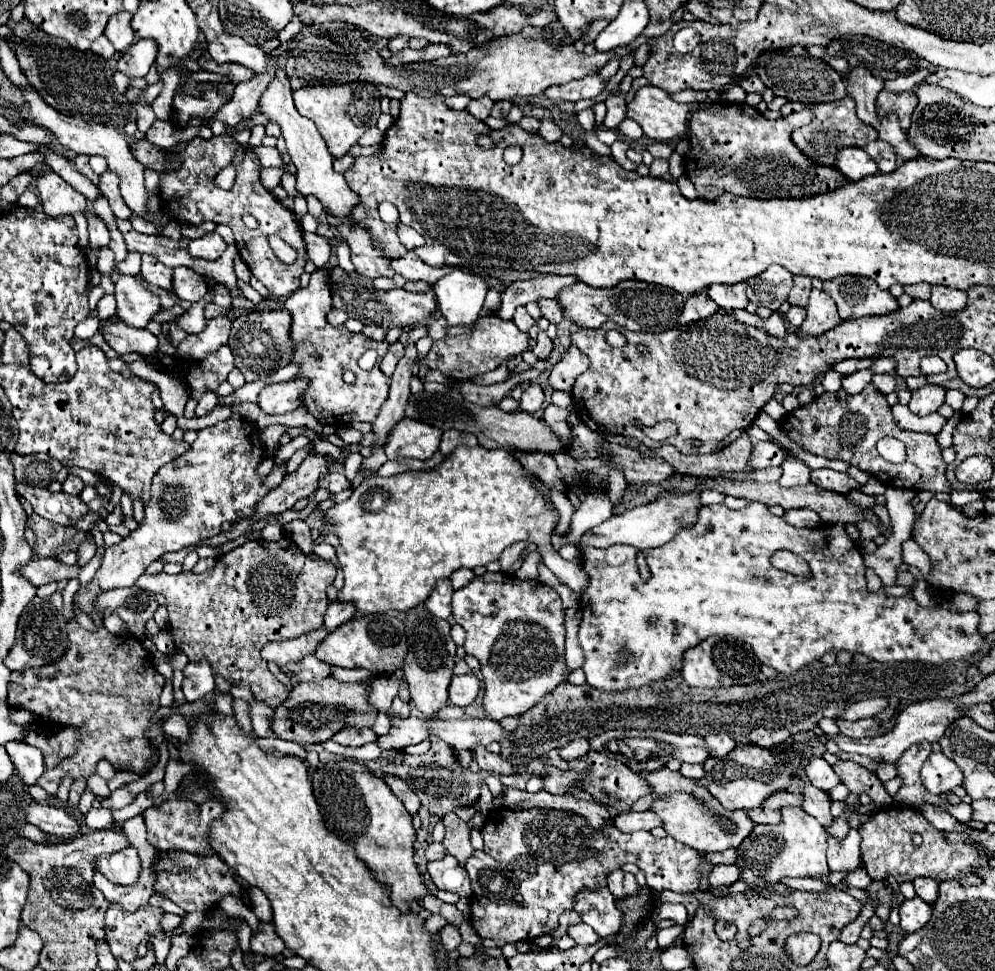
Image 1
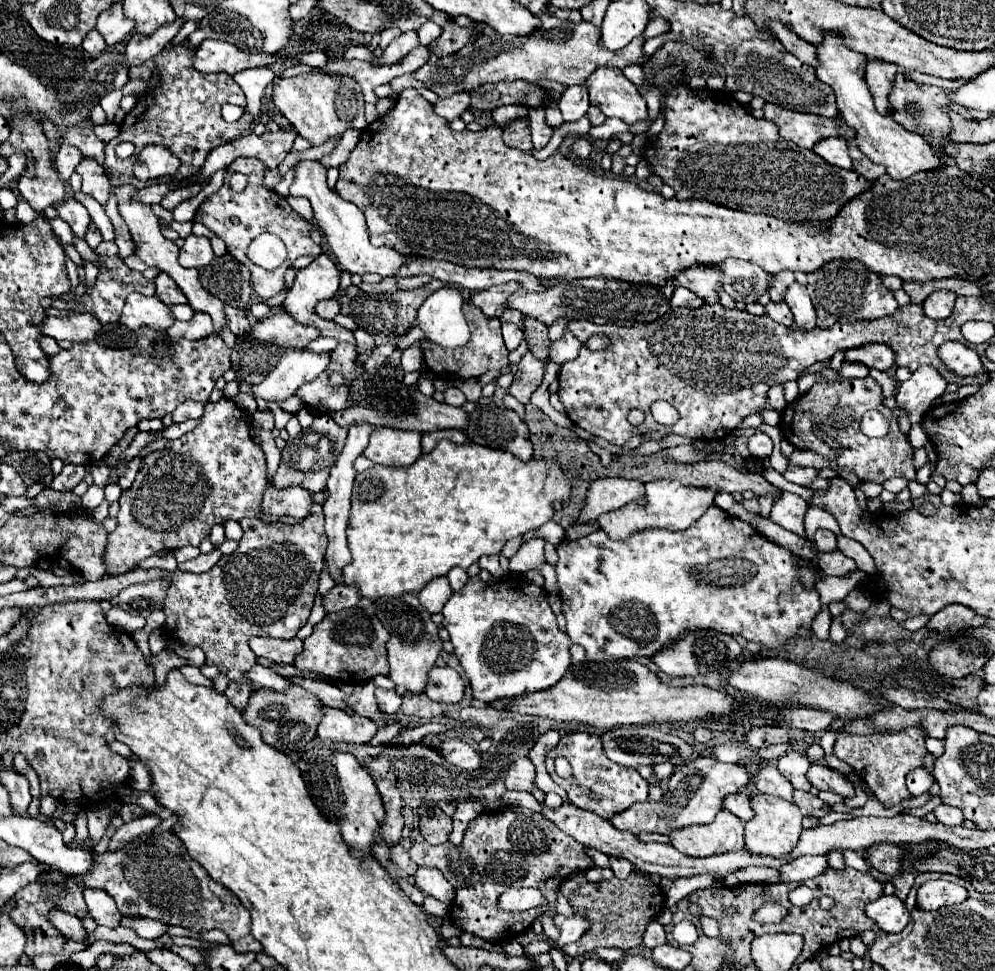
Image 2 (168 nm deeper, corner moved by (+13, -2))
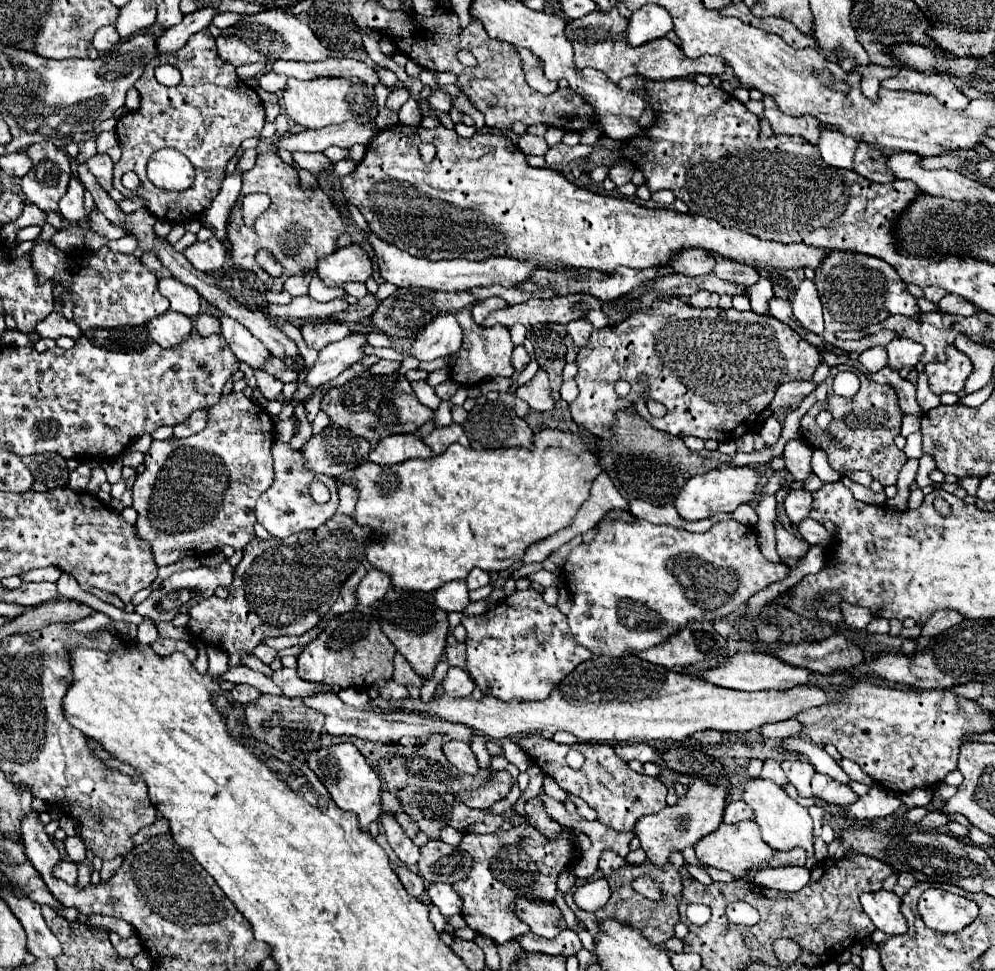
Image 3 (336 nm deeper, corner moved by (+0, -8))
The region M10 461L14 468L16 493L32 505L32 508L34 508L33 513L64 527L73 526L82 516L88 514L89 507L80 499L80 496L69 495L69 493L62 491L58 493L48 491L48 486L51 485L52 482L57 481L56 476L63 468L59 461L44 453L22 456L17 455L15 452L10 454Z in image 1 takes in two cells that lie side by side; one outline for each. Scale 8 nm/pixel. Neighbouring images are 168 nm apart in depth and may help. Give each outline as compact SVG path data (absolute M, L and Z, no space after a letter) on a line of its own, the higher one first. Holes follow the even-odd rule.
M12 452L10 461L13 464L15 482L29 487L48 488L57 481L56 476L63 468L59 461L44 453L17 455Z
M15 482L15 488L17 495L32 505L33 513L64 527L73 526L89 512L88 505L80 496L62 491L51 493L48 488L29 487L18 482Z

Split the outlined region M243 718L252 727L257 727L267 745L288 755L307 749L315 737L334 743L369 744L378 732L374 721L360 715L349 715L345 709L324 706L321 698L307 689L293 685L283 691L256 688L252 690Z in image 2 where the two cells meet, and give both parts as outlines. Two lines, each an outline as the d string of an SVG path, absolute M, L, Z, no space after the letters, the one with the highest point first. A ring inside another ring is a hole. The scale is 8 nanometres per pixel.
M293 685L283 691L256 688L256 690L252 690L248 707L242 714L249 725L257 727L267 745L285 754L295 755L297 752L307 749L310 741L315 739L317 727L324 716L323 706L321 698L299 685Z
M323 706L323 720L316 737L334 743L369 744L378 732L374 721L360 715L349 715L345 709Z

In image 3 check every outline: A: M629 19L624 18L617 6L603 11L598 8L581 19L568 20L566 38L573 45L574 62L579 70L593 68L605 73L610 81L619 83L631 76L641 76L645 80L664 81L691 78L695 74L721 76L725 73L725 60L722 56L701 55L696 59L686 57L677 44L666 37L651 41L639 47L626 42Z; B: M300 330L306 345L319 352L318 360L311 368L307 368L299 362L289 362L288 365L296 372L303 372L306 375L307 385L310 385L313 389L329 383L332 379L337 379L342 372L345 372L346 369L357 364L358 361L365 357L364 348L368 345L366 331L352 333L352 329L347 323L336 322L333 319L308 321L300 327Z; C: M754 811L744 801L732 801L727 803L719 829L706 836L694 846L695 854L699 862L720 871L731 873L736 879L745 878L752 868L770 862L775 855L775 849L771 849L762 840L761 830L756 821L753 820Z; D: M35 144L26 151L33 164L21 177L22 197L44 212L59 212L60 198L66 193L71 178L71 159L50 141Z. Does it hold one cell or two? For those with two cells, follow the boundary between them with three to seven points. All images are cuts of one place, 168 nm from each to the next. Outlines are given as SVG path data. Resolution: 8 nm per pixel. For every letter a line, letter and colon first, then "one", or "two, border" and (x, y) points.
A: one
B: two, border (352, 333), (329, 342), (319, 352)
C: two, border (752, 820), (745, 819), (733, 823), (723, 822)
D: one

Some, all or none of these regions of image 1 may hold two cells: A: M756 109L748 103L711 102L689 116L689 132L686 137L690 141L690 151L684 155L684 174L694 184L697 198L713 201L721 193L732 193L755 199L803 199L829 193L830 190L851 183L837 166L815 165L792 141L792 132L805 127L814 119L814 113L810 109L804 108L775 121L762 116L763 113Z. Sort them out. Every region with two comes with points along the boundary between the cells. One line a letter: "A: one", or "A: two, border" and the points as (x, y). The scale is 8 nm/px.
A: one

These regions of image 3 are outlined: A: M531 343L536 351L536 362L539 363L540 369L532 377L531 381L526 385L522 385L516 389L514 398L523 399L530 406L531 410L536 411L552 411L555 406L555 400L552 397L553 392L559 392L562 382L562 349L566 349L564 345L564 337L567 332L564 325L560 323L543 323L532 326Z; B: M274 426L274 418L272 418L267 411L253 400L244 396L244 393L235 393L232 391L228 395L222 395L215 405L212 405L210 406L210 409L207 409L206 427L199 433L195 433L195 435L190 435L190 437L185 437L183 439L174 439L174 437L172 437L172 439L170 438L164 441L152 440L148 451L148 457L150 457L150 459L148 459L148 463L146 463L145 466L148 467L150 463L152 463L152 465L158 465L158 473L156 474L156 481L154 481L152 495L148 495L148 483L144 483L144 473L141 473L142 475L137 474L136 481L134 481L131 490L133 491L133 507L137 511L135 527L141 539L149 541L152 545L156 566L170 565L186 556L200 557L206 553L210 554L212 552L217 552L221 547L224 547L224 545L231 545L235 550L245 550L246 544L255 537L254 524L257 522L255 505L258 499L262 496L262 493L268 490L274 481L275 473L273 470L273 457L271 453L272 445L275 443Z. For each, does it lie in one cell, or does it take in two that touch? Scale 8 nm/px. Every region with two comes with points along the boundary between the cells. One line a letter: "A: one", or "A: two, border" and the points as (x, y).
A: two, border (540, 368), (547, 375), (552, 392)
B: one

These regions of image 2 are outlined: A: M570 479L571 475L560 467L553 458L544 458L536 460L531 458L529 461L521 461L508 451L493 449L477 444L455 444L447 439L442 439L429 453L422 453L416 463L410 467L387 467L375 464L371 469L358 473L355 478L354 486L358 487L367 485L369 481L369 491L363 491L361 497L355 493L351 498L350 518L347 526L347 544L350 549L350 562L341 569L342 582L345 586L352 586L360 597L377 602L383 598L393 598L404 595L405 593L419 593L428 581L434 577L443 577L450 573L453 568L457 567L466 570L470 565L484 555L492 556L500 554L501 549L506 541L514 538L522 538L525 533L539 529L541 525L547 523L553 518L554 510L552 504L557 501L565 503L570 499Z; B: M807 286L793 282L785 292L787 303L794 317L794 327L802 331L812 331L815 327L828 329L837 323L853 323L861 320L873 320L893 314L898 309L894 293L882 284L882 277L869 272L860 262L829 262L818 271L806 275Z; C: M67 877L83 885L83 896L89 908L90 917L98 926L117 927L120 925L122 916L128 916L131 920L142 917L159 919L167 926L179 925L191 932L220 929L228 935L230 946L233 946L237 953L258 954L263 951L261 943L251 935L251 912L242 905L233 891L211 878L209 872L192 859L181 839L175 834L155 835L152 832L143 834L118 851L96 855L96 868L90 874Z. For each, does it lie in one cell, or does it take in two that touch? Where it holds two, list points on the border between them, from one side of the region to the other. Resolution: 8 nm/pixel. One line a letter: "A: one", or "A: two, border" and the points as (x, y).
A: one
B: two, border (806, 286), (815, 309), (817, 326)
C: two, border (83, 886), (102, 888), (115, 901), (122, 915)

